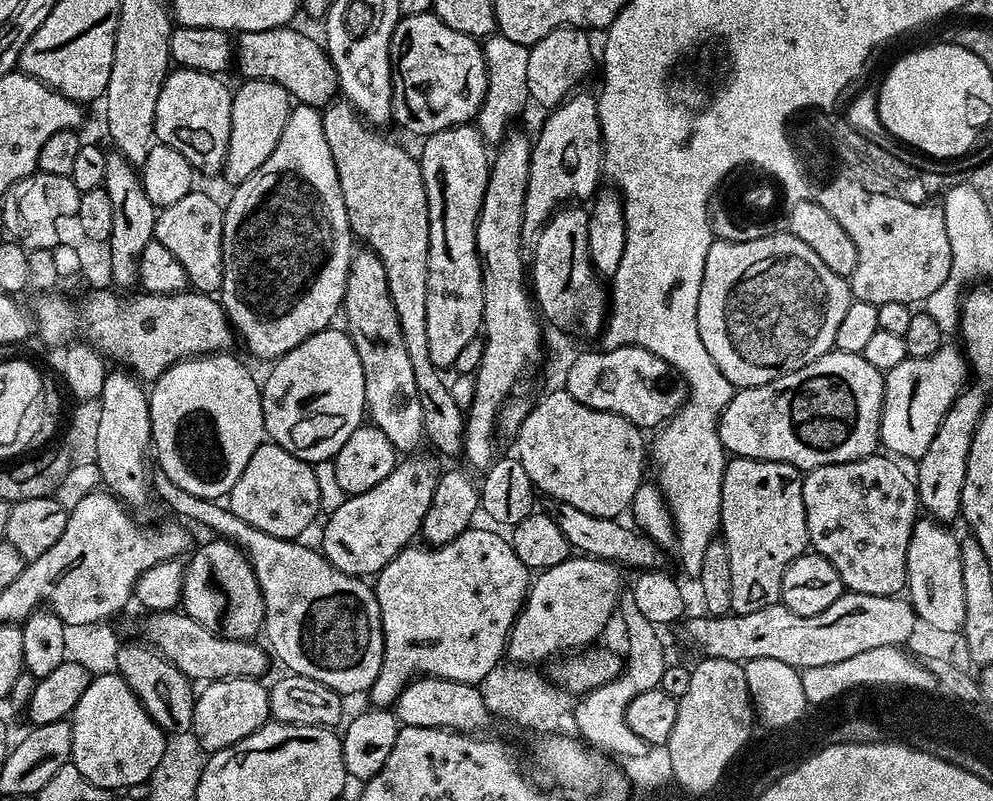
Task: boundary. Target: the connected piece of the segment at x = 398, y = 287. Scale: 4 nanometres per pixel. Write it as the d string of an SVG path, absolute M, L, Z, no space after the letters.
M333 102L323 109L322 130L330 146L330 158L338 170L338 182L346 206L352 235L357 241L365 240L367 247L382 262L386 270L386 282L394 310L398 314L398 326L402 326L402 338L406 338L406 355L414 369L414 383L418 385L418 402L422 405L422 422L427 443L433 444L448 456L459 457L464 451L465 409L454 402L449 381L443 380L441 369L430 362L430 345L426 338L426 290L428 289L428 251L430 250L430 222L428 221L428 199L422 178L419 159L412 156L400 144L387 140L383 131L369 124L351 104Z

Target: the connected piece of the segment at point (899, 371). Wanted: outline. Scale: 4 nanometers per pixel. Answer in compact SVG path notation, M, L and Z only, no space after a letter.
M945 346L939 348L934 354L930 354L926 358L914 358L909 356L907 360L898 362L898 366L894 366L894 370L890 370L884 376L884 409L880 415L880 444L882 445L885 453L891 454L893 457L901 458L905 456L906 459L912 460L911 462L919 461L922 454L926 454L926 446L930 446L930 441L933 440L934 434L938 434L938 426L942 422L942 418L946 418L946 414L950 410L950 406L960 397L961 392L964 391L966 385L970 380L970 365L961 349L959 347L951 348L951 346Z

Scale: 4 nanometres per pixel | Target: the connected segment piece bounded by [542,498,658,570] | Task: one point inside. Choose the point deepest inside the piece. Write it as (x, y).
(602, 537)

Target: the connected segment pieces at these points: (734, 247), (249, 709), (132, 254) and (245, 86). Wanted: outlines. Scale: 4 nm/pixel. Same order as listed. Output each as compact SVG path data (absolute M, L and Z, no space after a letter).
M787 230L750 242L716 238L706 254L702 290L698 290L698 338L702 338L706 354L714 358L714 366L726 374L733 389L762 386L833 351L834 334L838 334L838 325L853 299L849 281L834 274L806 242L798 242Z
M235 676L233 680L213 680L205 683L201 687L204 689L196 692L191 732L205 753L226 750L269 723L268 688L260 683L259 679L251 676Z
M115 150L109 151L106 158L104 189L106 194L110 194L110 202L114 209L114 230L110 230L110 238L107 241L113 271L112 283L117 289L132 290L137 287L140 279L138 261L142 250L146 250L146 246L156 235L158 209L152 205L150 198L146 198L139 171Z
M244 80L241 85L241 88L237 87L232 94L230 142L222 169L222 176L225 176L230 182L229 185L232 186L241 184L243 180L250 178L250 174L254 174L254 170L258 170L258 166L262 166L262 162L266 162L266 158L270 158L270 154L274 154L274 146L278 146L278 138L282 138L282 126L286 126L286 118L291 114L294 107L294 101L287 90L274 82L269 80Z

